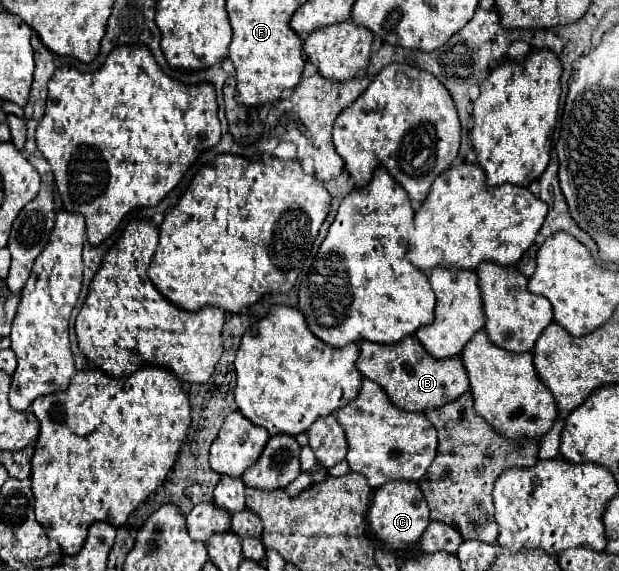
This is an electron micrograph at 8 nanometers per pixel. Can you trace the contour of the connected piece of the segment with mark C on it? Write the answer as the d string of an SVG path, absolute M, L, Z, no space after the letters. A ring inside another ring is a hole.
M388 481L388 485L382 485L374 491L374 499L368 511L368 525L374 537L388 543L392 549L402 549L404 545L420 539L430 523L428 515L430 509L416 481Z

